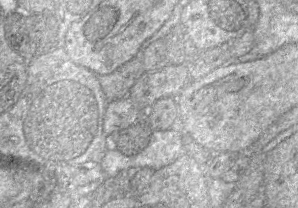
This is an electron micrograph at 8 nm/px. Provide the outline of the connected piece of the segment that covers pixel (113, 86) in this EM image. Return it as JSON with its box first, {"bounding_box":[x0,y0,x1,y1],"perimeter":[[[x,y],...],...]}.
{"bounding_box":[98,52,145,101],"perimeter":[[[143,52],[111,74],[98,76],[101,88],[109,101],[128,97],[135,82],[145,73]]]}

